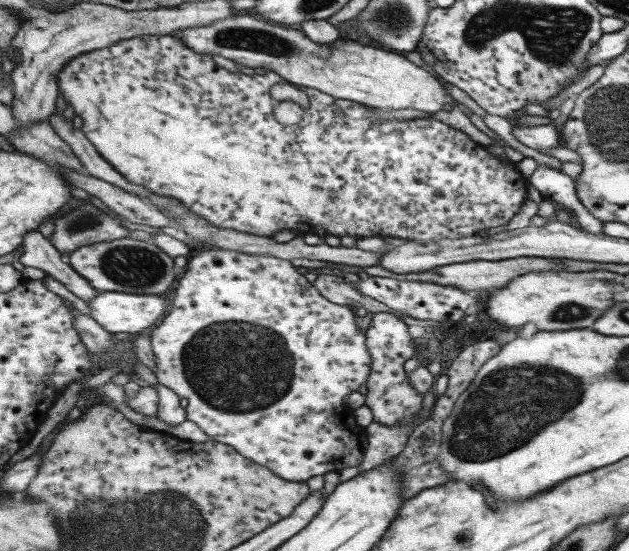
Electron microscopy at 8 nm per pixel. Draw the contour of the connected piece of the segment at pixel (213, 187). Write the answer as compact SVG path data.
M146 34L121 40L110 48L100 48L73 58L66 68L63 68L62 73L58 74L60 74L58 86L60 86L62 98L65 102L72 102L70 107L84 118L84 134L96 144L98 152L116 170L119 170L130 182L143 184L154 194L163 194L181 200L184 207L188 207L192 213L196 213L198 217L206 219L208 223L218 228L231 228L238 232L272 237L285 228L297 232L314 233L314 230L320 226L324 233L339 238L383 235L401 237L416 244L426 244L438 242L443 238L456 240L466 236L477 236L483 228L506 225L526 199L525 178L514 166L509 167L490 152L486 152L480 144L472 142L463 132L454 130L431 116L414 120L372 120L372 112L364 104L338 99L314 88L298 87L306 91L310 107L305 110L304 119L300 123L286 126L276 119L274 110L278 101L275 101L269 92L274 84L286 82L284 77L276 72L270 72L266 77L230 72L218 66L212 55L196 52L174 35L159 37L156 34Z

